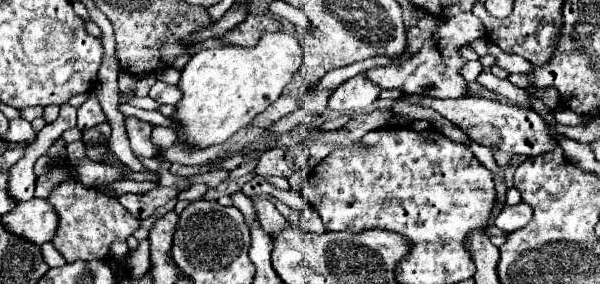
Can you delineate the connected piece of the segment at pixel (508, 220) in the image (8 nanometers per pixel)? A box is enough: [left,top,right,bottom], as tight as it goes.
[494,203,532,233]

